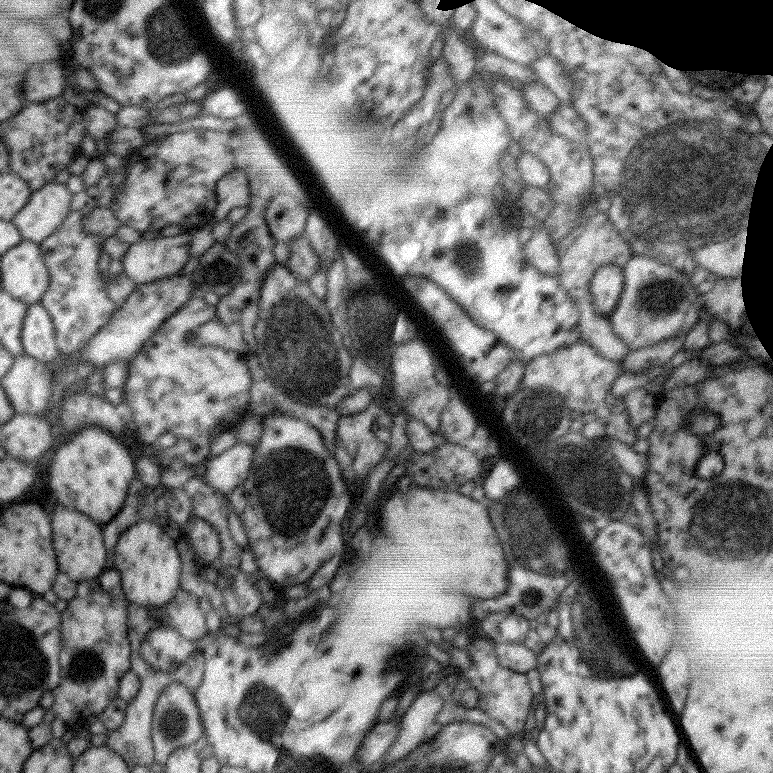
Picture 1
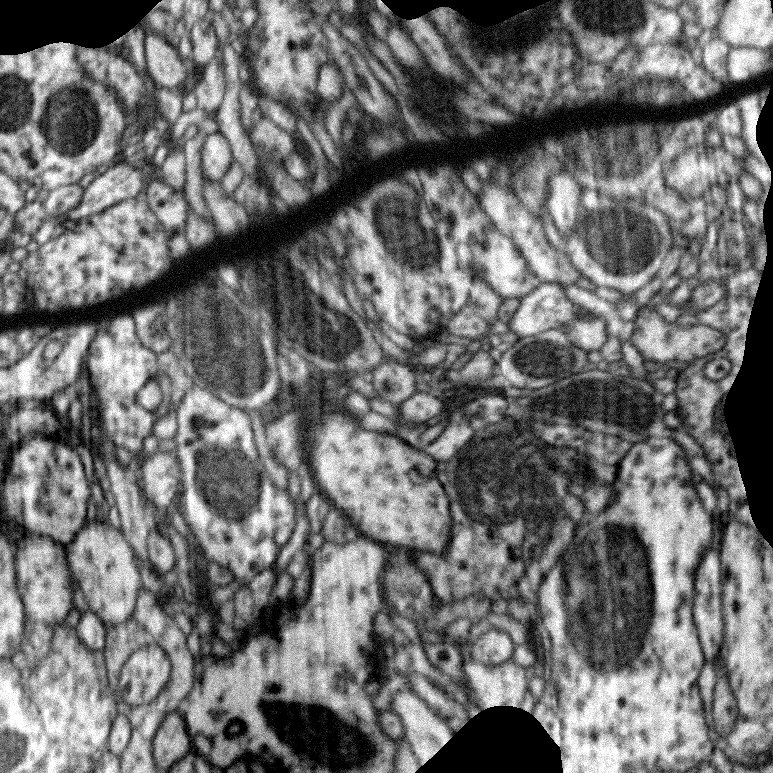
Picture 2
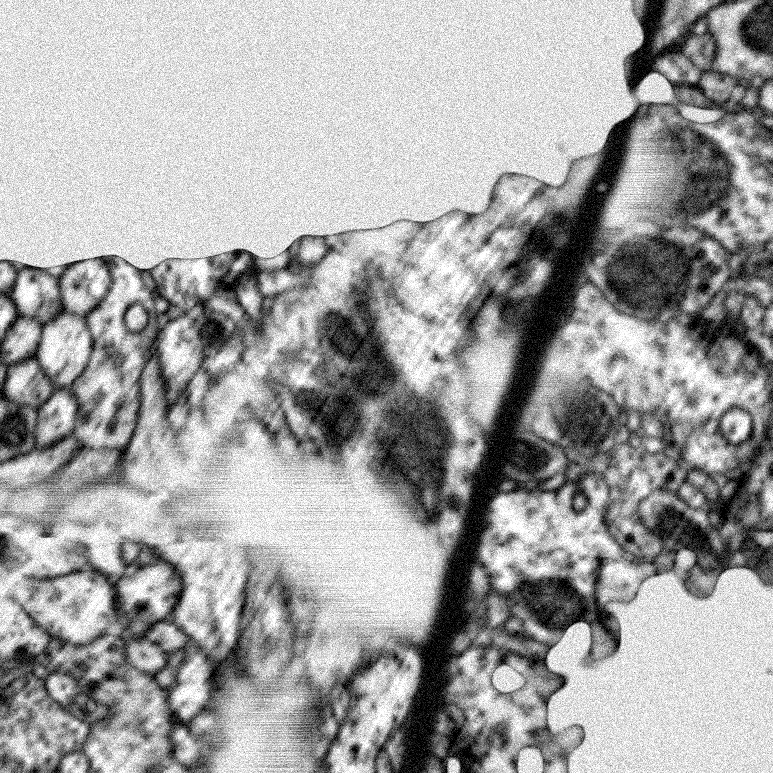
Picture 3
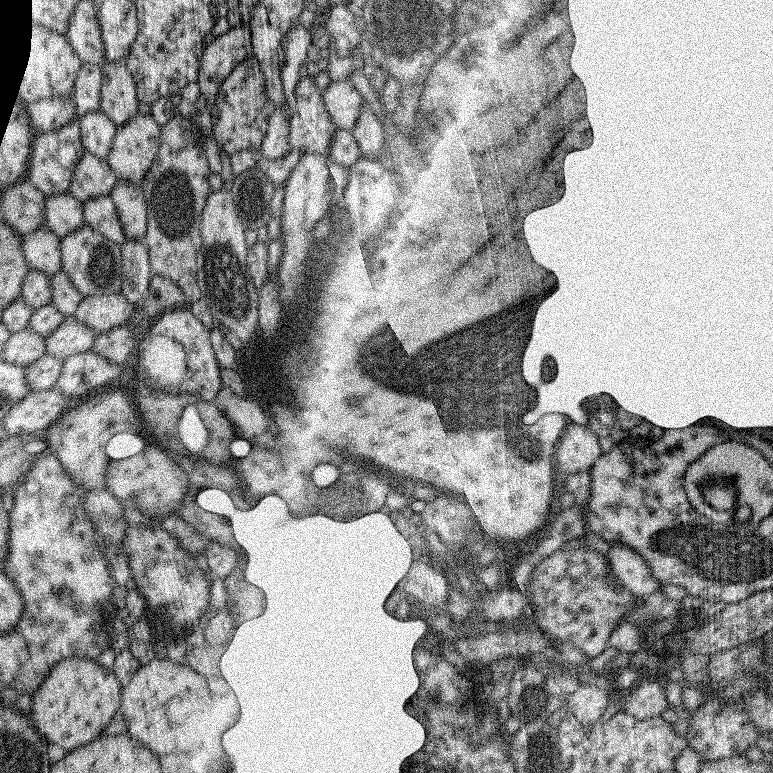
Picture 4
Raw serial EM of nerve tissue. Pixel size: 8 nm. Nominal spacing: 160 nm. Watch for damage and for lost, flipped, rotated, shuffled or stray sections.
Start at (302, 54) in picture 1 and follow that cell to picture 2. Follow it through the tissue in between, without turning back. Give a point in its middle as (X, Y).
(209, 91)

